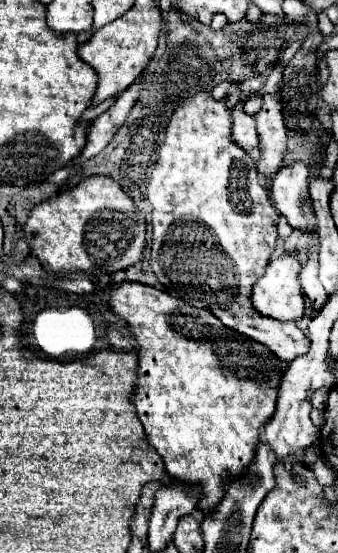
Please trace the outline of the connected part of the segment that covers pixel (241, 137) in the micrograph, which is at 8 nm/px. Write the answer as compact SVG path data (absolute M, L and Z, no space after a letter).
M240 106L234 108L234 130L232 130L232 140L240 148L244 148L254 160L260 160L260 150L258 150L258 132L256 132L256 120L254 116L248 116L240 112Z

